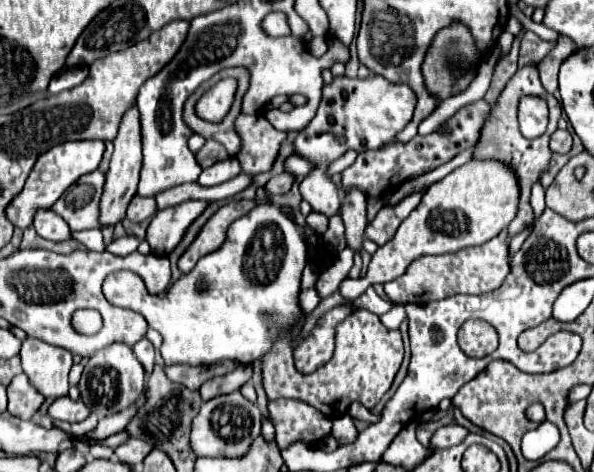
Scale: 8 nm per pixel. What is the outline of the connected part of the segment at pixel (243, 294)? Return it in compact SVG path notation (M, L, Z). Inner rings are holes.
M260 188L256 192L256 206L246 216L232 222L232 228L228 228L224 246L200 258L200 262L196 262L192 272L182 274L166 290L164 298L150 296L142 280L128 270L114 272L106 278L104 296L108 298L108 302L116 306L140 312L146 318L148 326L162 334L164 342L162 342L160 354L166 366L172 366L172 364L210 366L222 360L252 364L254 360L258 360L262 354L266 354L272 348L272 340L278 328L288 328L298 318L304 318L304 312L300 310L300 304L298 304L298 294L300 294L300 276L306 266L306 258L308 258L308 246L298 226L294 224L292 218L288 218L282 212L282 208L272 204L266 192ZM266 232L270 232L268 234L270 246L264 246L262 242Z

